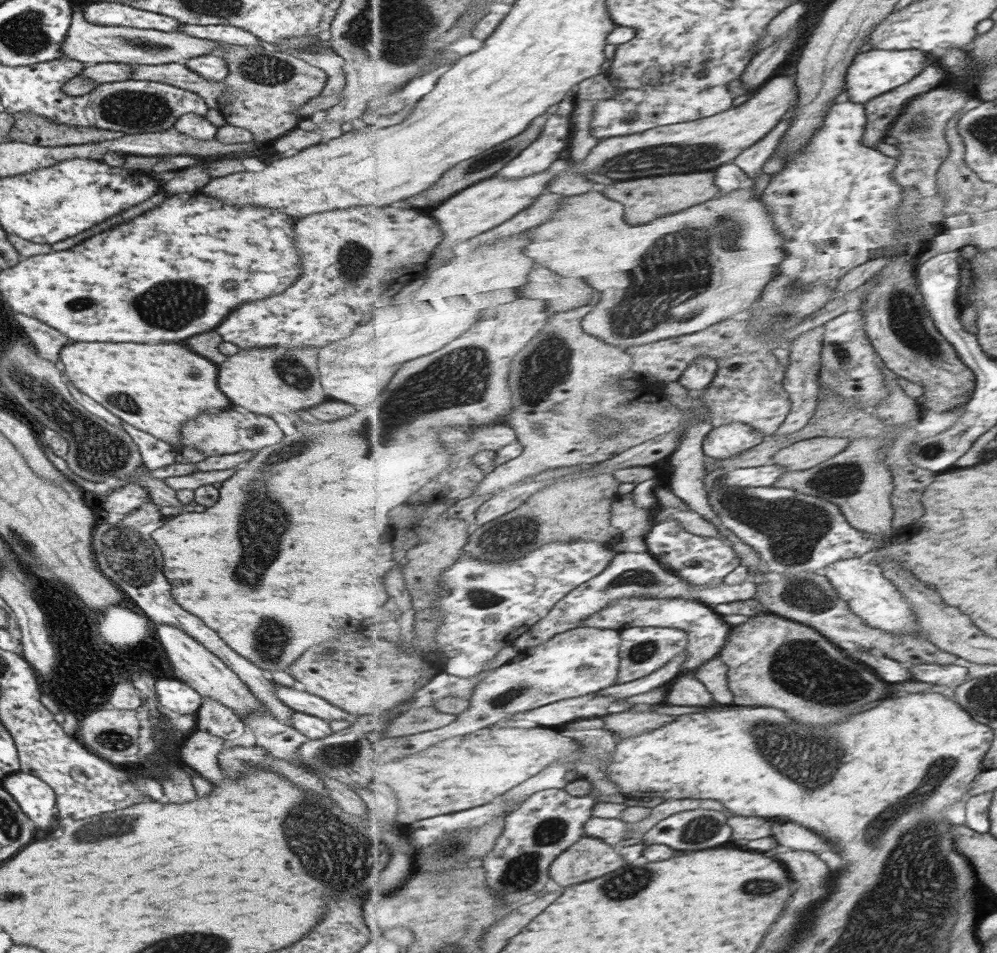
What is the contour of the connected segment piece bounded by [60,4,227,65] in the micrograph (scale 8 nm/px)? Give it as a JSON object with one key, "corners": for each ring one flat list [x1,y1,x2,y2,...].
{"corners":[[79,4,71,8,71,22,62,46,60,46,62,52,60,58,76,60,83,64,87,64,87,62,128,65,184,64,191,58,205,54,211,55,220,45,227,47,220,42,195,38,183,33,91,24,82,17,82,5]]}

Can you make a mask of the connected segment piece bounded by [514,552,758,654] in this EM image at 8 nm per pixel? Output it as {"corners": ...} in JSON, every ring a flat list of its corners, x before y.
{"corners":[[620,552,616,553,615,560,595,579,588,580,585,584,580,584,569,595,562,598,551,612,538,624,534,624,529,631,525,631,521,638,514,640,514,645,518,648,519,654,525,654,528,648,545,644,558,634,567,632,569,629,583,626,583,622,591,615,603,610,607,605,614,603,623,597,659,597,664,599,689,599,702,603,725,604,737,601,746,601,756,598,757,585,753,580,745,580,738,585,727,585,721,583,719,586,705,588,691,584,688,580,677,575,675,572,667,572,663,565,647,552]]}

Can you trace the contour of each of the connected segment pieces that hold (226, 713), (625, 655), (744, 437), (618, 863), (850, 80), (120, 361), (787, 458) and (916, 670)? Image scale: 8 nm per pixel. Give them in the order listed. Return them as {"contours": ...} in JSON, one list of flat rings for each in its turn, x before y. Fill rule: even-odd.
{"contours":[[[201,698,195,717,197,731,208,732,223,740,235,740,245,730,242,720,230,708,212,698]],[[631,627,620,631,621,643,621,663,616,684,625,684,632,680,639,680,644,676,649,676,659,668,665,667,675,655,687,648,689,639,688,632,678,628,663,627]],[[730,423,714,428,705,438,704,448,710,458,733,458,766,439,767,436,754,426]],[[585,836,560,854,551,865,550,876,560,887,571,887,576,882,583,883,601,877,606,872,615,872,628,862,615,852,611,841]],[[871,49,855,57,847,73,846,98,856,103,865,104,876,96,893,91,894,88,903,87,914,80,923,69,934,60,934,57,919,49,887,50]],[[176,343,65,344,59,350,64,378,102,408,157,440,180,446,179,427,201,412,223,411,228,398,217,388,215,366]],[[811,437,778,450,769,463,781,465,787,472,809,470,835,458,852,441,847,437]],[[913,663,908,665,915,680,933,682,933,684,955,684,961,680,967,682,969,670,959,665]]]}

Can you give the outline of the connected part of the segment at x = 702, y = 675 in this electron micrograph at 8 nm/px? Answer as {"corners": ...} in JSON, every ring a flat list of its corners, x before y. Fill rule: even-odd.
{"corners":[[719,656,700,666,696,670,696,677,703,681,718,704,734,704,734,692,729,686,728,666]]}

